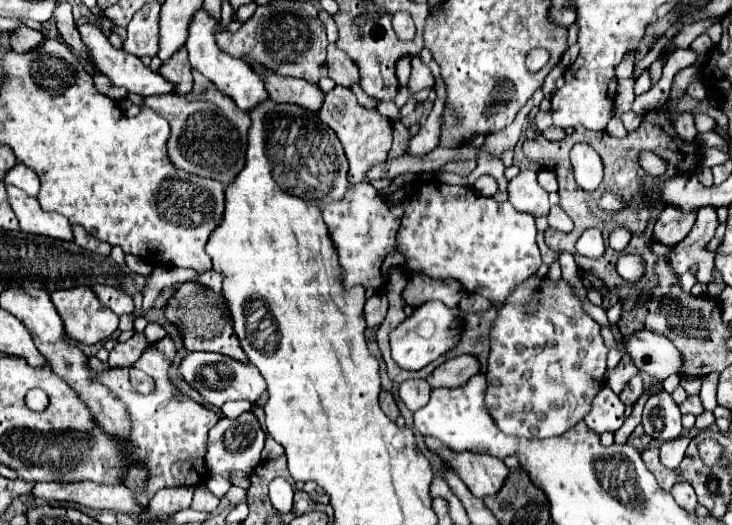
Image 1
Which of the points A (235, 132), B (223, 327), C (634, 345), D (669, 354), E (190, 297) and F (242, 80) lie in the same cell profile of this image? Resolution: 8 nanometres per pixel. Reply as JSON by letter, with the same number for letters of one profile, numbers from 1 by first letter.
{"A":1,"B":2,"C":3,"D":3,"E":2,"F":4}

